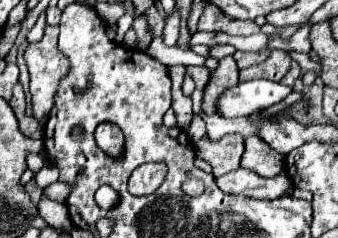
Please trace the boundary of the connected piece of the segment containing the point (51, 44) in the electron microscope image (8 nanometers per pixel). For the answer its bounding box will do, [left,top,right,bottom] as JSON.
[24,25,68,123]

